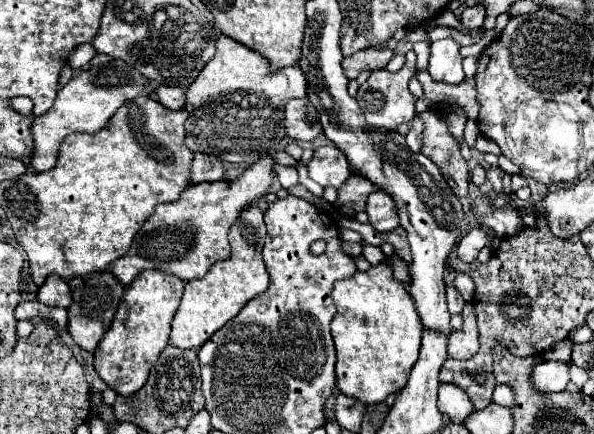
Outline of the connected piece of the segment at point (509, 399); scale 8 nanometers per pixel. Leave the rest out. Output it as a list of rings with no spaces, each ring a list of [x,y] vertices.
[[[497,385],[493,391],[493,403],[501,407],[513,407],[515,404],[515,395],[508,385]]]

